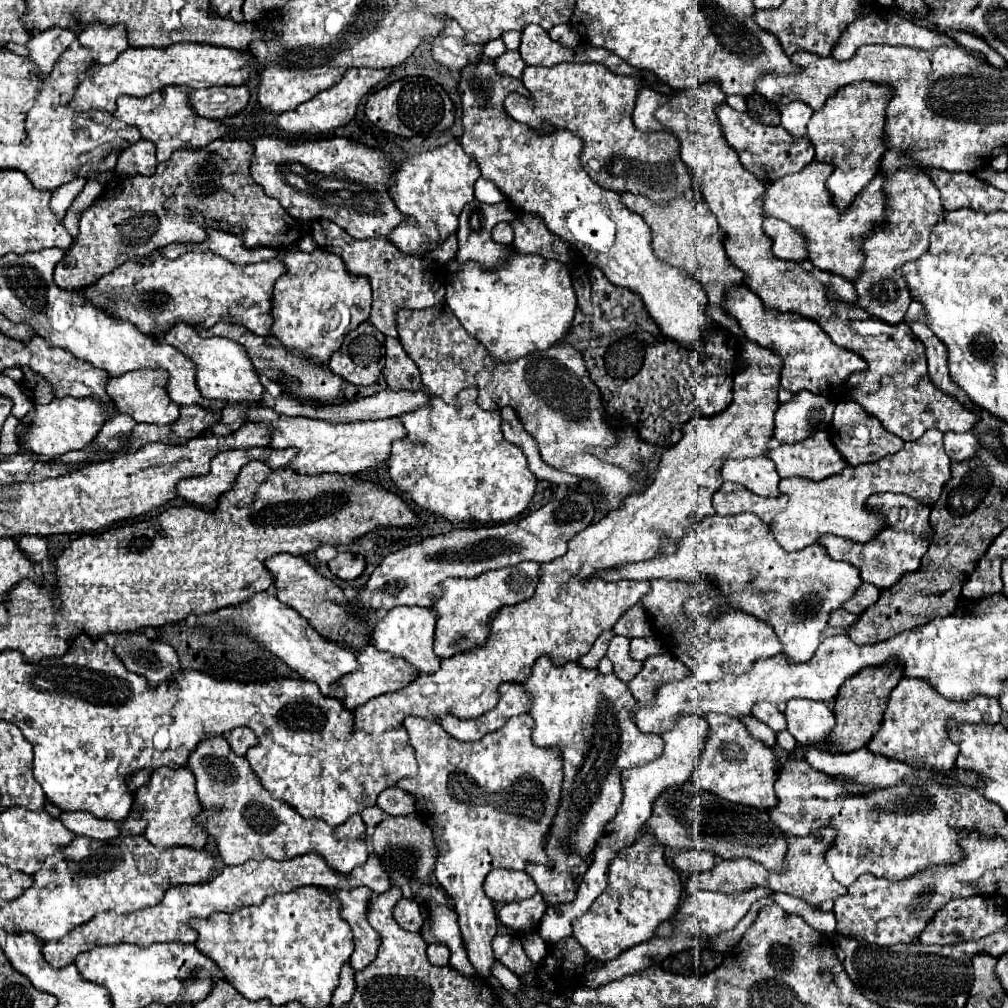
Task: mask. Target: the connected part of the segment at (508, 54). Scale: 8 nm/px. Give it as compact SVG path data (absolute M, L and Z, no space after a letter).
M506 50L502 56L498 56L494 60L494 68L498 74L502 76L512 76L512 78L522 78L522 70L524 70L524 60L520 56L520 52L514 50Z

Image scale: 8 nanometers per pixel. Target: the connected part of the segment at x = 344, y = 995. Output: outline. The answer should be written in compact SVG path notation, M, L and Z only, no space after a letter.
M344 962L342 972L340 972L340 984L334 990L332 996L332 1004L334 1006L342 1006L346 1002L350 1002L350 996L354 994L354 968L350 962Z

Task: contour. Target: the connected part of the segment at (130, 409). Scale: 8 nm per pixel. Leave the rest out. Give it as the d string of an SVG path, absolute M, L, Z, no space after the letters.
M152 370L126 372L118 378L110 378L106 384L106 392L114 400L118 412L132 416L136 422L152 422L164 426L178 418L178 406L168 398L164 384L166 384L166 372L158 372L158 374Z

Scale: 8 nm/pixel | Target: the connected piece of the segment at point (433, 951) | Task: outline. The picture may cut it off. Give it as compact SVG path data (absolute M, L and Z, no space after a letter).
M430 944L428 946L428 960L434 966L446 966L448 958L450 958L450 952L448 952L448 948L444 944Z

